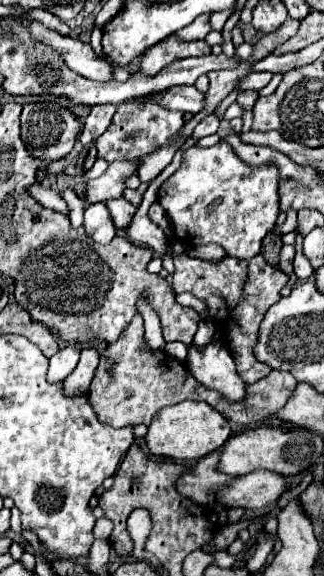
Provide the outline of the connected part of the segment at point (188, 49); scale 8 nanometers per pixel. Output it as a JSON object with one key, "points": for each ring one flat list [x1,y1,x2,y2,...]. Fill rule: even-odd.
{"points":[[170,35,162,39,154,49,148,49,140,59,138,67,144,75,154,77,158,71,166,69,172,61,200,55,200,41,180,41,178,37]]}

